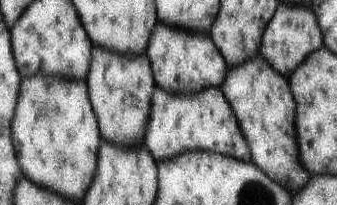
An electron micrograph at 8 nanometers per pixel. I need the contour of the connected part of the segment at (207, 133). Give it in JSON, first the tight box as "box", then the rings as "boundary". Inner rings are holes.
{"box":[146,86,250,161],"boundary":[[[154,86],[150,121],[146,129],[146,147],[156,159],[178,155],[184,149],[202,149],[210,153],[230,155],[250,161],[250,149],[240,133],[240,125],[228,100],[219,87],[208,87],[201,93],[166,93]]]}

